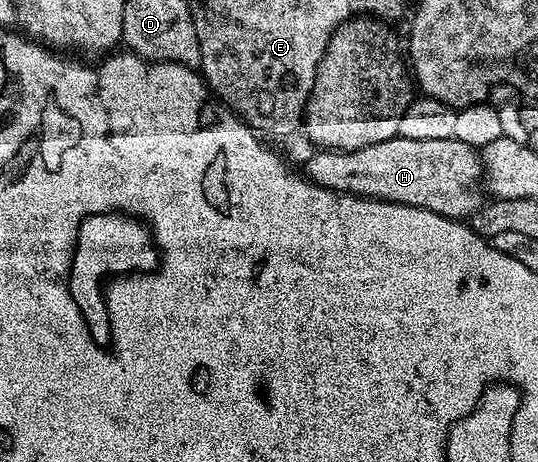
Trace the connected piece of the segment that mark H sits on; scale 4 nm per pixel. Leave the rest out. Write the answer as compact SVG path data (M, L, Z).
M397 135L388 142L376 142L360 150L341 152L324 148L308 156L305 157L305 179L333 192L427 208L460 221L480 210L484 203L484 173L479 149L454 138L417 139Z

